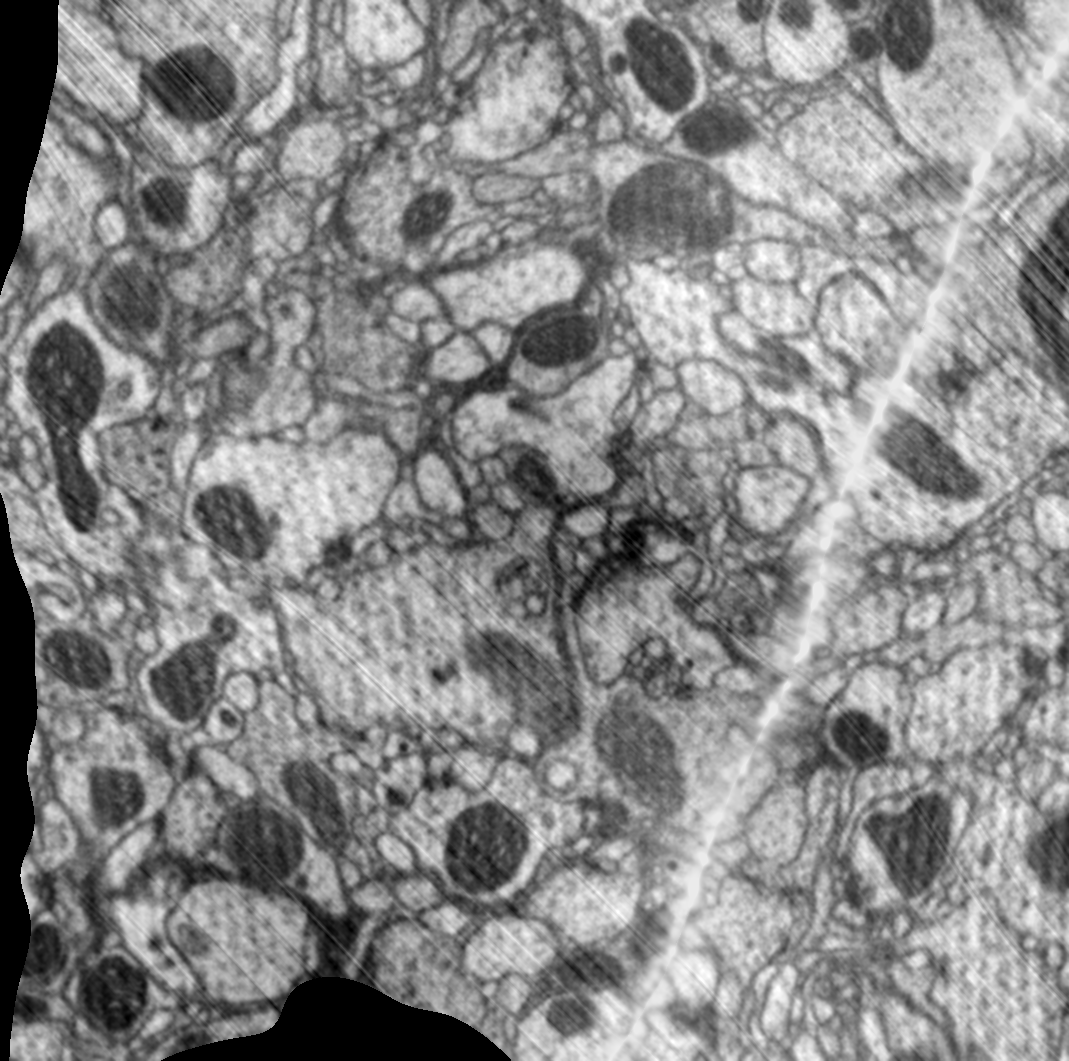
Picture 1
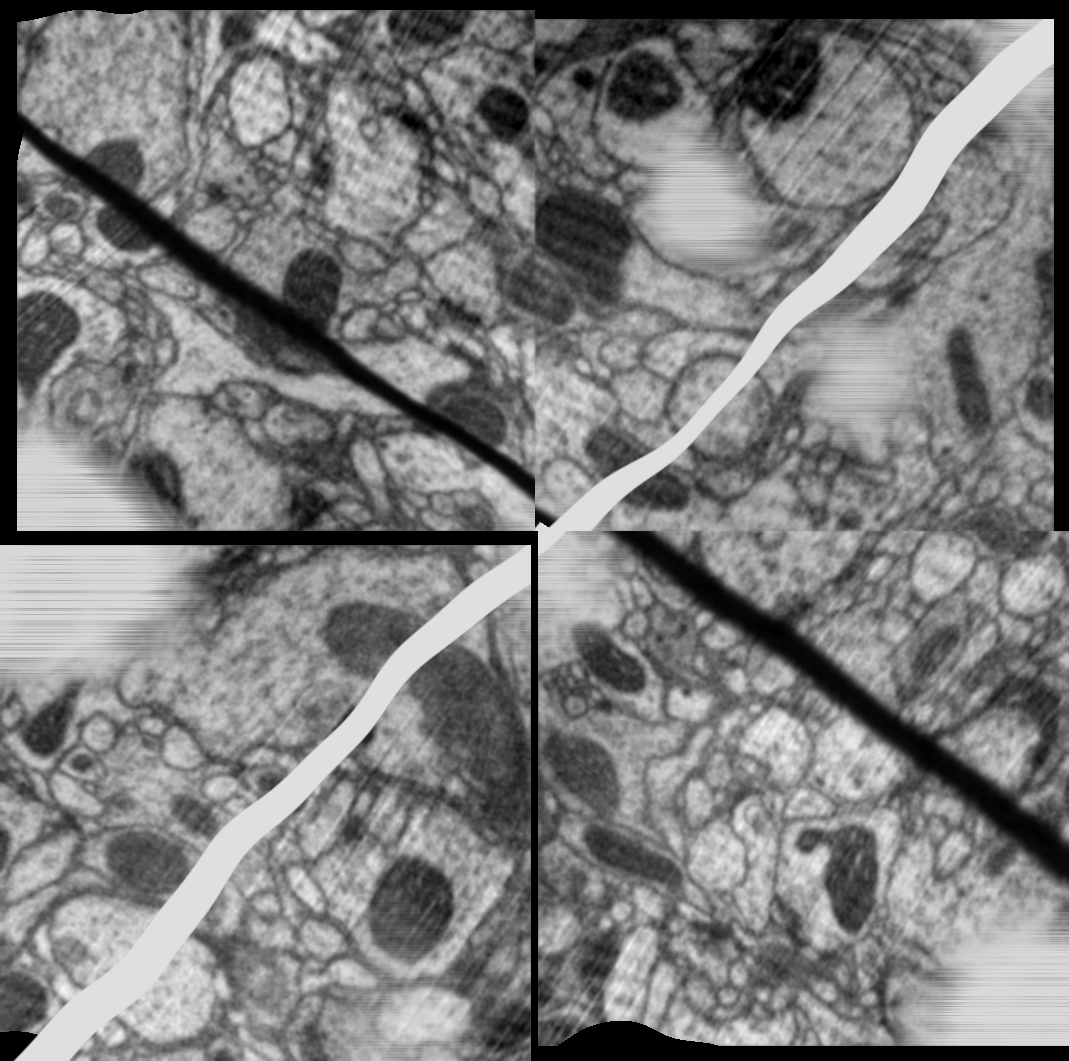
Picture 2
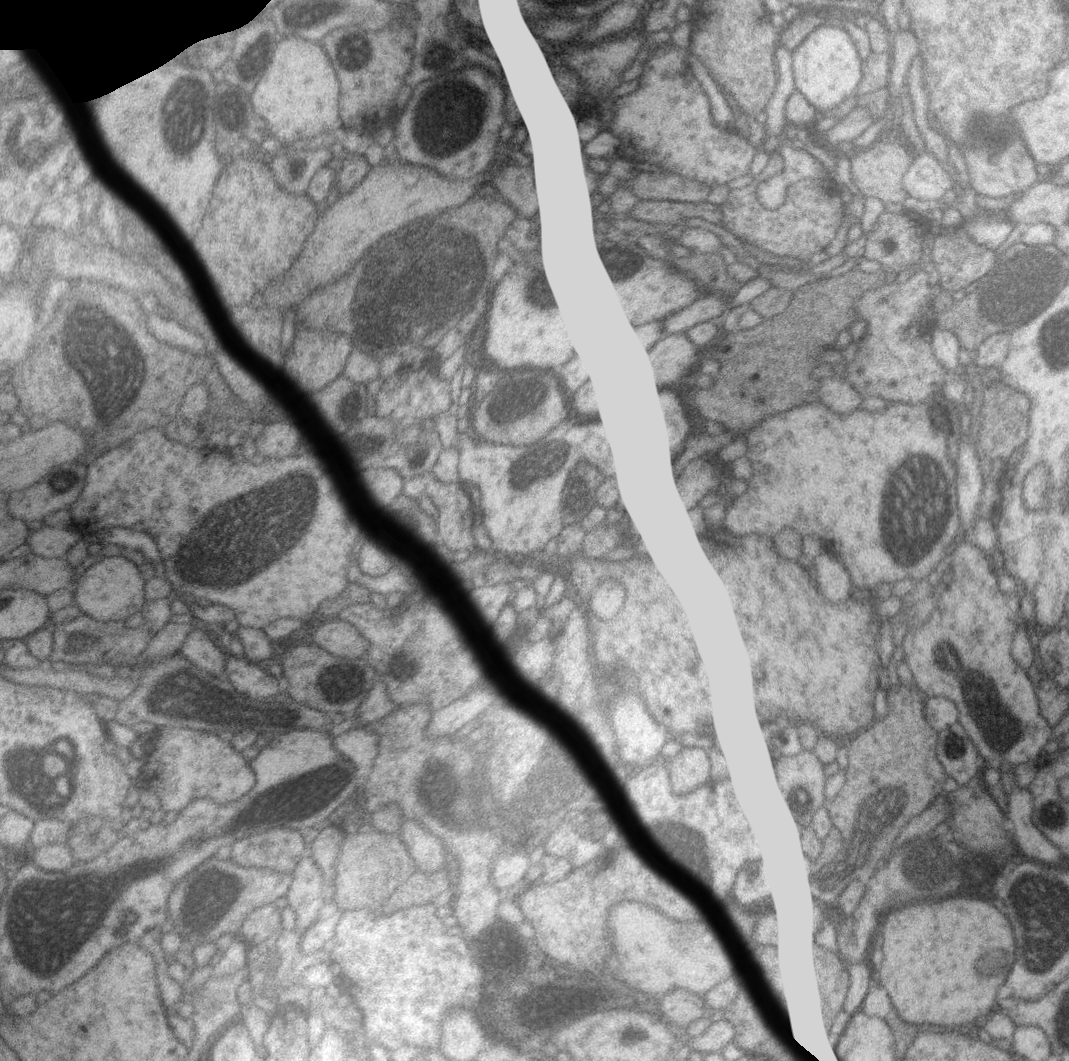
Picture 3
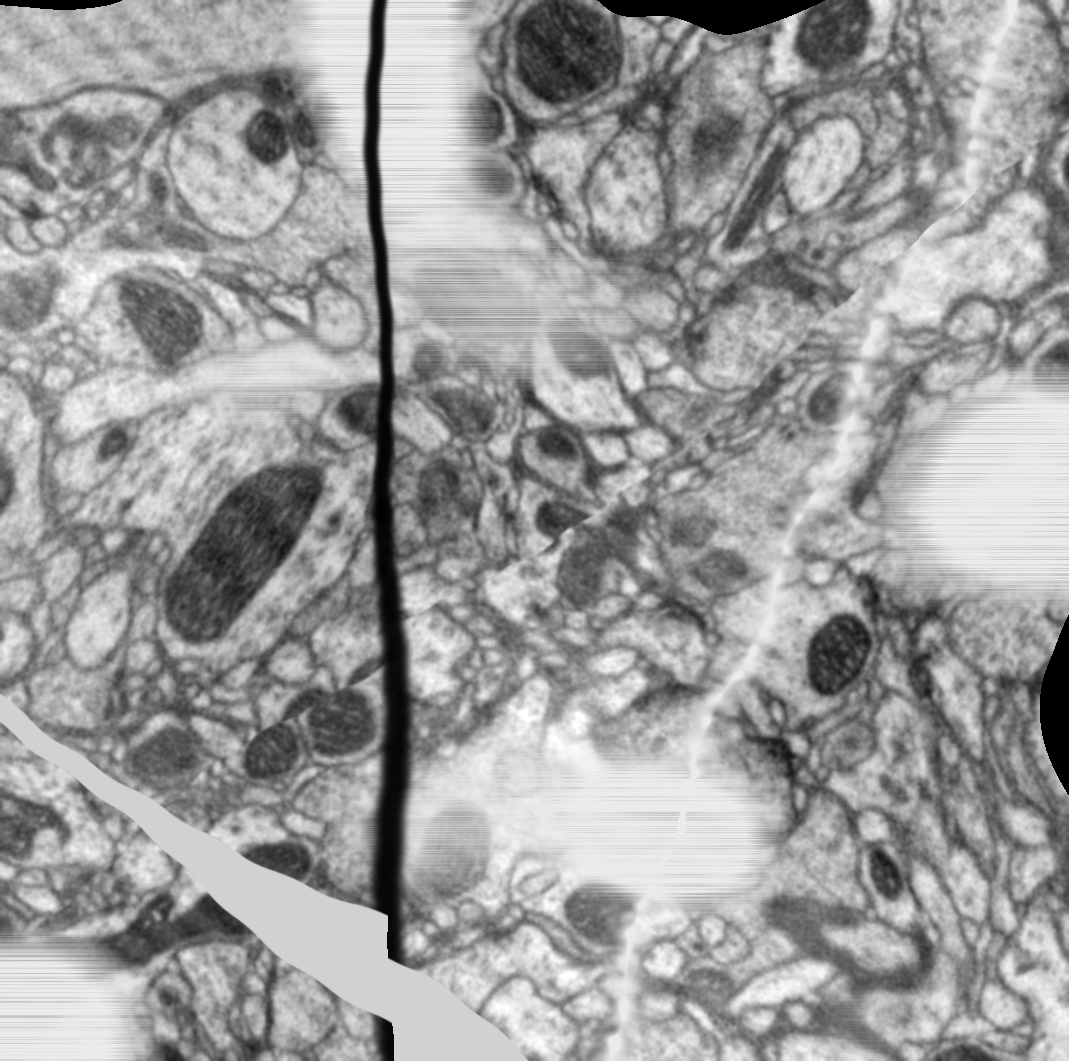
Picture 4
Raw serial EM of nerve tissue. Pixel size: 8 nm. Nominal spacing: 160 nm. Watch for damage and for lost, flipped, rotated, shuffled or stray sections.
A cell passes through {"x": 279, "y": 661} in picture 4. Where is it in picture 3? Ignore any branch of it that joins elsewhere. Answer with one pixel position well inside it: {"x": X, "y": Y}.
{"x": 337, "y": 637}

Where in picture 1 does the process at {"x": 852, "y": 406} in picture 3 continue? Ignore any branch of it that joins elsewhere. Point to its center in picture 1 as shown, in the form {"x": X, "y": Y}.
{"x": 332, "y": 417}

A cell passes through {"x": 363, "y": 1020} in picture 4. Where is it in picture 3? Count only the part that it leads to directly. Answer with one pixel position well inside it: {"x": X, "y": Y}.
{"x": 430, "y": 858}

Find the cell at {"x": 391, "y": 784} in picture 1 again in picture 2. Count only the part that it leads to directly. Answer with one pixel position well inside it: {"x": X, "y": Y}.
{"x": 317, "y": 836}

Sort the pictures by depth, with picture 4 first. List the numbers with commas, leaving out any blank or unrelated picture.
4, 3, 1, 2

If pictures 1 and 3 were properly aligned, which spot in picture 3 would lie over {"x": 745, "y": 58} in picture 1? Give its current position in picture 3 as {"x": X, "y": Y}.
{"x": 354, "y": 108}

